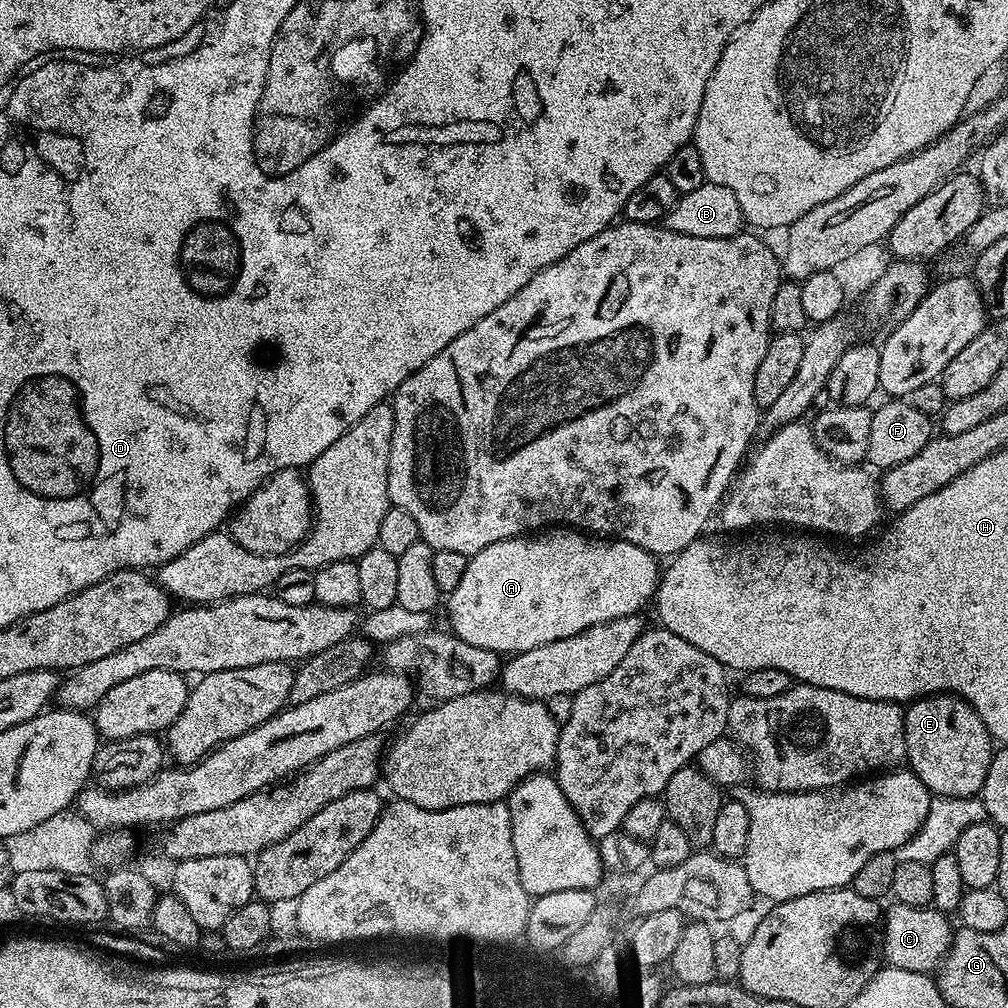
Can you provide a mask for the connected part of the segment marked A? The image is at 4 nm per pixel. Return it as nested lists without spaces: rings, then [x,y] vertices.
[[[567,526],[494,542],[494,546],[486,546],[486,550],[471,556],[466,574],[462,574],[458,586],[447,593],[448,620],[452,623],[450,631],[453,636],[462,638],[462,642],[470,642],[470,646],[482,646],[482,650],[501,654],[534,650],[534,646],[546,646],[546,642],[570,638],[590,626],[637,615],[640,607],[655,597],[662,575],[661,565],[656,564],[659,564],[657,557],[630,542],[600,539]]]

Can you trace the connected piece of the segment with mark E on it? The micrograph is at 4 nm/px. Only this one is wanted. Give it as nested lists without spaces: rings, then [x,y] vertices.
[[[924,696],[904,708],[906,764],[933,797],[979,796],[990,770],[994,741],[982,718],[960,696]]]

